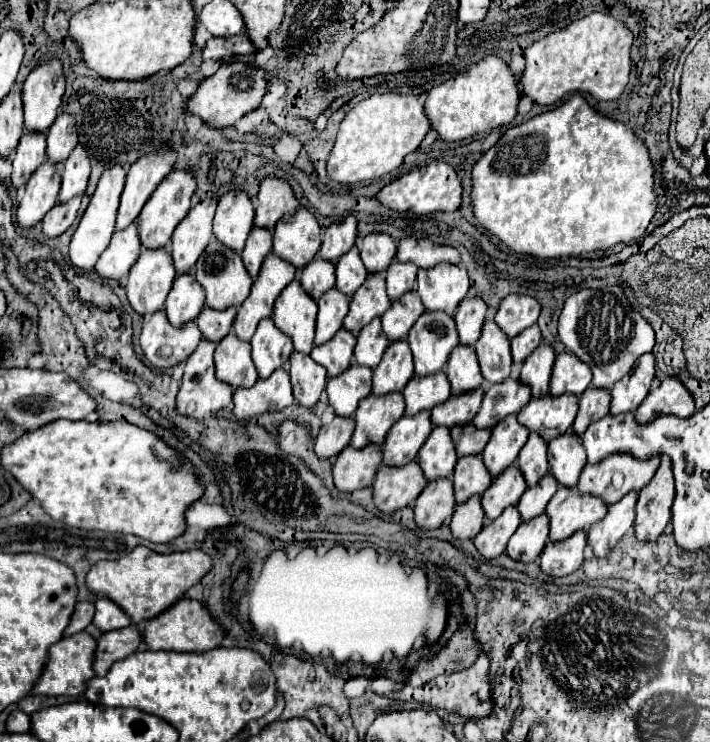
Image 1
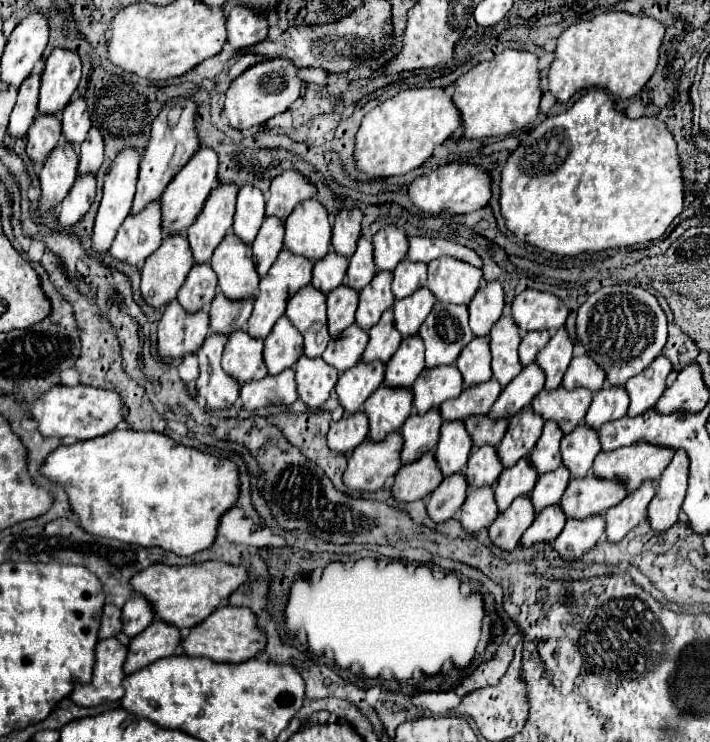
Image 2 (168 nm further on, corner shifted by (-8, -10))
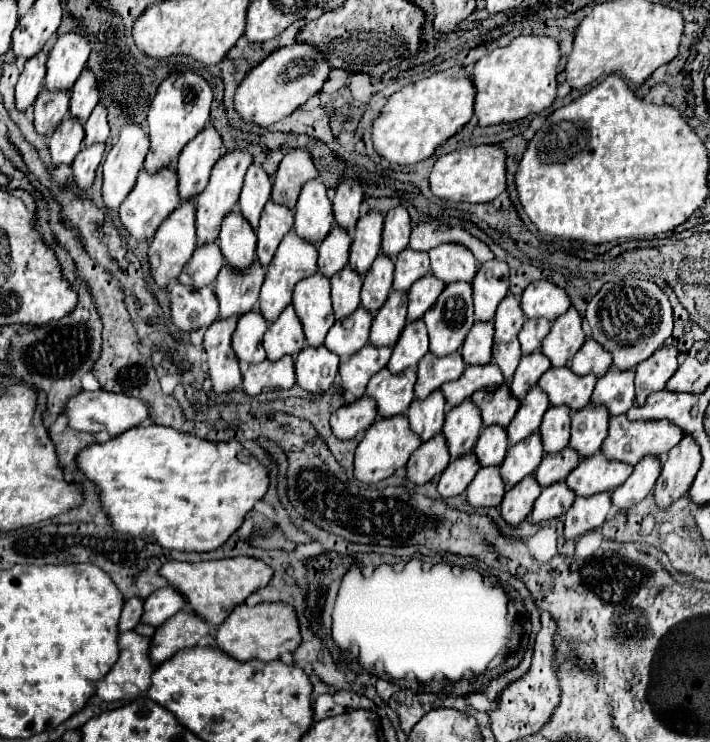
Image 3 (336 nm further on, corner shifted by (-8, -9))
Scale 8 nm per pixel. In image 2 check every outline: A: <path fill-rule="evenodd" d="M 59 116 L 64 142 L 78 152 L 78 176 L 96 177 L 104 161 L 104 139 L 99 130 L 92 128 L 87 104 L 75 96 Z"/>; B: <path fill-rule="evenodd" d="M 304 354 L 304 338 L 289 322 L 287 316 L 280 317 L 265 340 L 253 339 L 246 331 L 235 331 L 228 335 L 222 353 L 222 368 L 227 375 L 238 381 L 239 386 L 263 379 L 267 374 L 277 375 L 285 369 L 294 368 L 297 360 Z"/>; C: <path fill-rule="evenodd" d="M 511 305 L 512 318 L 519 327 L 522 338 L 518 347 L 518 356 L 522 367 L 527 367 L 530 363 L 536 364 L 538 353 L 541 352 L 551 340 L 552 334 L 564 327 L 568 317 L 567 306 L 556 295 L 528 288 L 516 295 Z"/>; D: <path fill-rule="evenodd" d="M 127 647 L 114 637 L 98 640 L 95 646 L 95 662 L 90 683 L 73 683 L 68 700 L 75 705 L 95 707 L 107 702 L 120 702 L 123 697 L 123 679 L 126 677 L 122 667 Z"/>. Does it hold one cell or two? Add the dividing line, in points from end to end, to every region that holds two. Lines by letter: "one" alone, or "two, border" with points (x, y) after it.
A: two, border (91, 127), (84, 139), (77, 151)
B: two, border (264, 340), (262, 359), (268, 373)
C: two, border (551, 334), (547, 330), (530, 330), (523, 335)
D: one

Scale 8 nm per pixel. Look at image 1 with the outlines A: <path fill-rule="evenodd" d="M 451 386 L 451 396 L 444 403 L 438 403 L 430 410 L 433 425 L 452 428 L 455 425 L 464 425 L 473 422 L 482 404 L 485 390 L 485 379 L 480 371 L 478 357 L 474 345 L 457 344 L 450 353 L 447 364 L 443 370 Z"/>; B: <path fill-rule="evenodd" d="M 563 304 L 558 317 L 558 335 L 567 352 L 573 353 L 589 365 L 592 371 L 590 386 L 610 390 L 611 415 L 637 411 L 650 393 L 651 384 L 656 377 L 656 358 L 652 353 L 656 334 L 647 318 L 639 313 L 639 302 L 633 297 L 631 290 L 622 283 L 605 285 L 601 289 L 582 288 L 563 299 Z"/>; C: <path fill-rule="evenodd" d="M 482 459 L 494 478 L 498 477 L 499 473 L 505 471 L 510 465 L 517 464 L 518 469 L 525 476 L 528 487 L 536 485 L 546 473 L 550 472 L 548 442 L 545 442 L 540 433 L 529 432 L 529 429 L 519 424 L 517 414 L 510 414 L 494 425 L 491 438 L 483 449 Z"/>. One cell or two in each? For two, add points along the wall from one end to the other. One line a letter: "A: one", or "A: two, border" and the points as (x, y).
A: two, border (484, 385), (469, 391), (452, 394)
B: two, border (651, 352), (645, 352), (634, 363), (631, 370), (609, 389)
C: two, border (530, 432), (516, 456), (515, 463)

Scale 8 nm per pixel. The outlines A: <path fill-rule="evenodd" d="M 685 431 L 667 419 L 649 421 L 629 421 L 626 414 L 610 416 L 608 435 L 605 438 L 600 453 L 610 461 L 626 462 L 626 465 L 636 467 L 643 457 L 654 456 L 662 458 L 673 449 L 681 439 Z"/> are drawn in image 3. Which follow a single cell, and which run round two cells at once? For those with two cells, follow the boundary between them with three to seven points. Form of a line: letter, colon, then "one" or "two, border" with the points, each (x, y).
A: one

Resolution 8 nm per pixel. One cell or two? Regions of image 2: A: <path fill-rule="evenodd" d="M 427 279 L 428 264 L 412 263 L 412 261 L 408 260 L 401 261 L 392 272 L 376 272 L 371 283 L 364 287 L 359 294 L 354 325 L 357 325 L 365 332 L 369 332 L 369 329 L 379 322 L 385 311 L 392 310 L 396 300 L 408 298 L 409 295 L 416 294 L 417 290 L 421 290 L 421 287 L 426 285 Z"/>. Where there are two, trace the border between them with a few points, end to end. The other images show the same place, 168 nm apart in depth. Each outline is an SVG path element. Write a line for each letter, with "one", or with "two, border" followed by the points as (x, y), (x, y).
A: two, border (392, 271), (391, 290), (396, 299)

